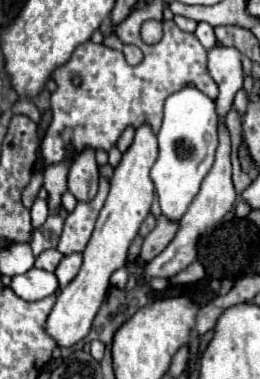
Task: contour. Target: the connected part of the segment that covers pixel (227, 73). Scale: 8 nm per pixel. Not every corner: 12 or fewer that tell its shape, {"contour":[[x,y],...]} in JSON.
{"contour":[[222,44],[208,52],[208,70],[220,94],[218,114],[230,110],[244,84],[242,54]]}

